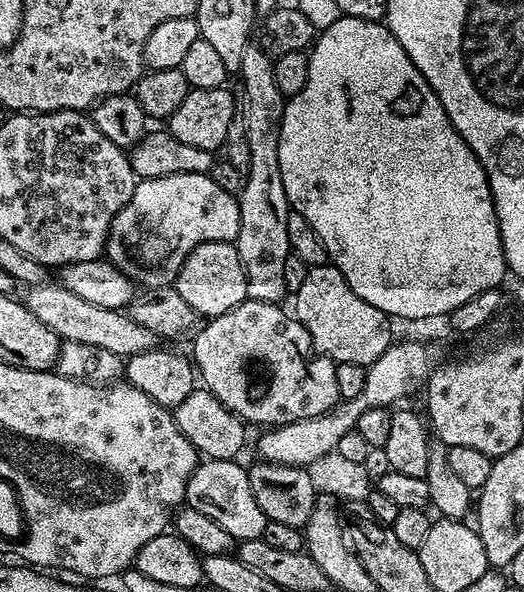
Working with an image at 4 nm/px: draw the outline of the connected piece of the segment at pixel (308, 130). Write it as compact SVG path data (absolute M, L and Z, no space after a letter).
M340 18L333 22L333 26L322 29L314 41L315 50L311 52L307 62L307 79L301 85L298 96L284 107L281 122L281 138L279 139L279 154L281 168L281 182L285 186L285 198L290 211L294 215L305 218L312 230L319 233L319 240L323 249L327 251L327 258L334 266L341 266L343 262L363 262L357 270L340 270L339 273L349 282L353 294L369 306L375 302L375 288L379 288L379 305L381 310L381 292L389 288L389 296L395 292L395 274L397 276L421 276L421 274L441 274L453 270L455 278L461 280L461 272L467 272L469 260L501 260L505 258L503 252L483 252L483 250L503 250L501 230L485 230L499 226L495 204L467 204L467 196L459 196L459 204L443 204L443 180L449 180L447 170L451 170L461 158L467 158L467 164L476 164L478 158L473 150L461 138L461 134L449 122L437 94L425 82L425 78L413 66L413 62L405 54L403 47L395 41L390 31L384 30L375 22L366 20L352 20Z

